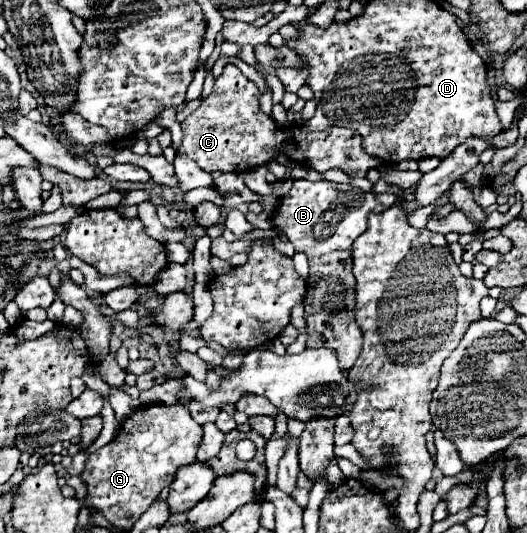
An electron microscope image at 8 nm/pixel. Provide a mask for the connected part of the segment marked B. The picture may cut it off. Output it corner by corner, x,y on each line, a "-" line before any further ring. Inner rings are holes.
295,180
293,182
293,188
289,190
289,194
285,196
285,198
281,198
281,204
279,204
279,208
277,208
277,218
275,218
275,224
285,232
285,236
293,242
293,246
295,246
295,250
297,252
305,252
309,258
313,258
313,256
323,256
323,254
329,254
329,252
335,252
335,250
351,250
351,246
353,246
353,242
357,240
357,236
361,236
365,230
367,230
367,216
371,214
371,212
383,212
383,208
389,208
391,204
389,204
389,200
387,200
387,204
377,204
377,200
375,200
375,194
371,194
371,192
363,192
361,188
355,188
353,184
333,184
333,182
309,182
309,180

